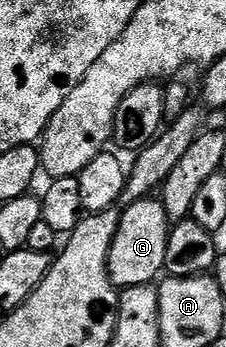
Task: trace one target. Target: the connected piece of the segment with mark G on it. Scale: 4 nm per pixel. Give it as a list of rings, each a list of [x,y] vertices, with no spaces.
[[[148,196],[126,207],[119,215],[117,236],[113,236],[107,261],[112,284],[116,288],[126,288],[154,283],[165,270],[168,233],[167,209],[158,197]]]

